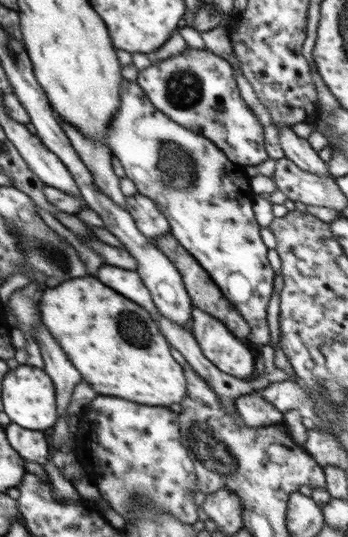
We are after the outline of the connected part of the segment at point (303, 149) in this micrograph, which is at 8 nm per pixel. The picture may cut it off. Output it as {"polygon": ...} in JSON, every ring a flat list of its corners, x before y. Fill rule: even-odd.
{"polygon":[[278,126,279,145,284,151,284,157,296,163,301,169,320,176,329,174,327,164,313,150,307,139,299,137,292,126]]}

